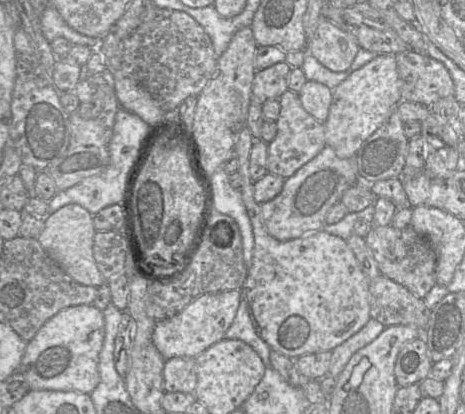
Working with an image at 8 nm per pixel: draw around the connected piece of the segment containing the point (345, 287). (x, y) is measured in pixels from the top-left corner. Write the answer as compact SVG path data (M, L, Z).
M246 125L240 132L234 150L238 154L238 172L243 178L240 189L254 236L252 263L241 288L245 293L247 310L257 334L270 346L294 360L304 354L332 351L357 333L371 318L370 280L362 271L359 262L348 246L347 240L330 234L323 229L302 237L279 241L272 237L264 223L261 204L254 198L254 182L249 172L250 151L253 137Z

